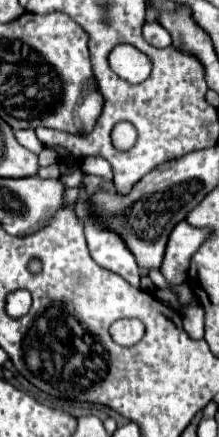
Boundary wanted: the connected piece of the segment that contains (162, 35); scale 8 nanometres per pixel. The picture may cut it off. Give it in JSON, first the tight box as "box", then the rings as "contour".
{"box":[143,24,169,48],"contour":[[[145,24],[143,26],[143,38],[153,48],[167,48],[169,46],[169,32],[159,24]]]}

